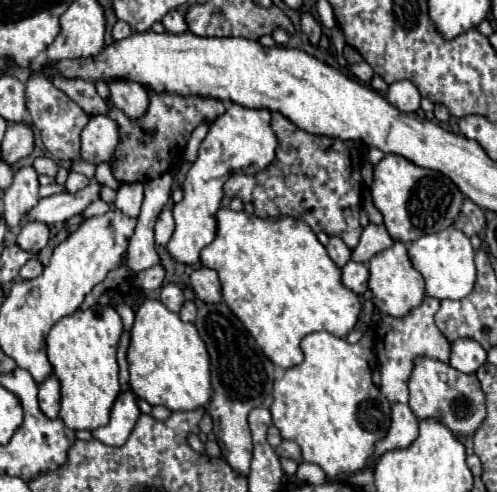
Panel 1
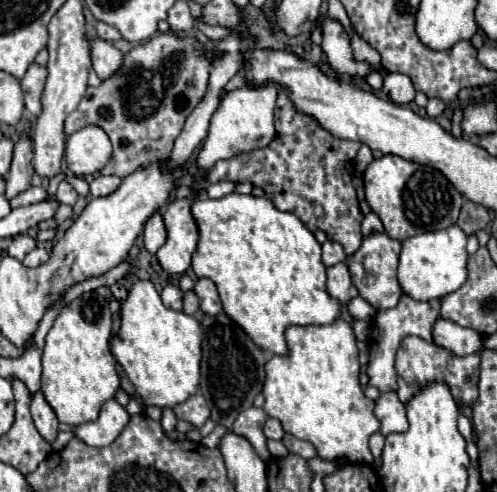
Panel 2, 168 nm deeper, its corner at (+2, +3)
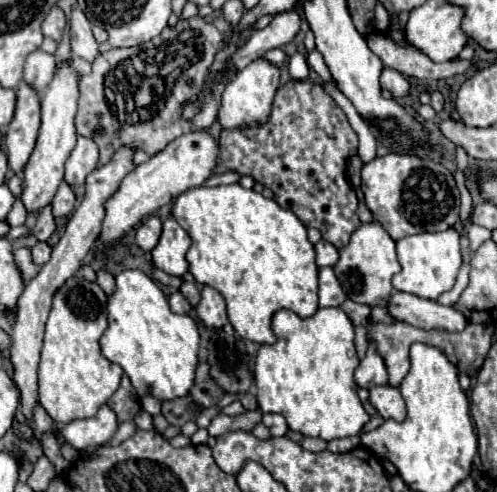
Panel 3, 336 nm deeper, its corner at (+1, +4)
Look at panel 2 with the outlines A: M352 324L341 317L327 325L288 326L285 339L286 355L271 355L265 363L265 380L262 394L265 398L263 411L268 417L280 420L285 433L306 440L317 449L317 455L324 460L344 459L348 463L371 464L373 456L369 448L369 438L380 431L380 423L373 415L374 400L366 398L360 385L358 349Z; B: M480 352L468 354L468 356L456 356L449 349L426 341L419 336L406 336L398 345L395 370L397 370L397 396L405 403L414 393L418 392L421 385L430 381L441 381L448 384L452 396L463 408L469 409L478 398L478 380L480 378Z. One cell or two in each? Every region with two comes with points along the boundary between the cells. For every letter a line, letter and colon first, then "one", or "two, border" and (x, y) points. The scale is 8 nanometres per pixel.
A: one
B: one

